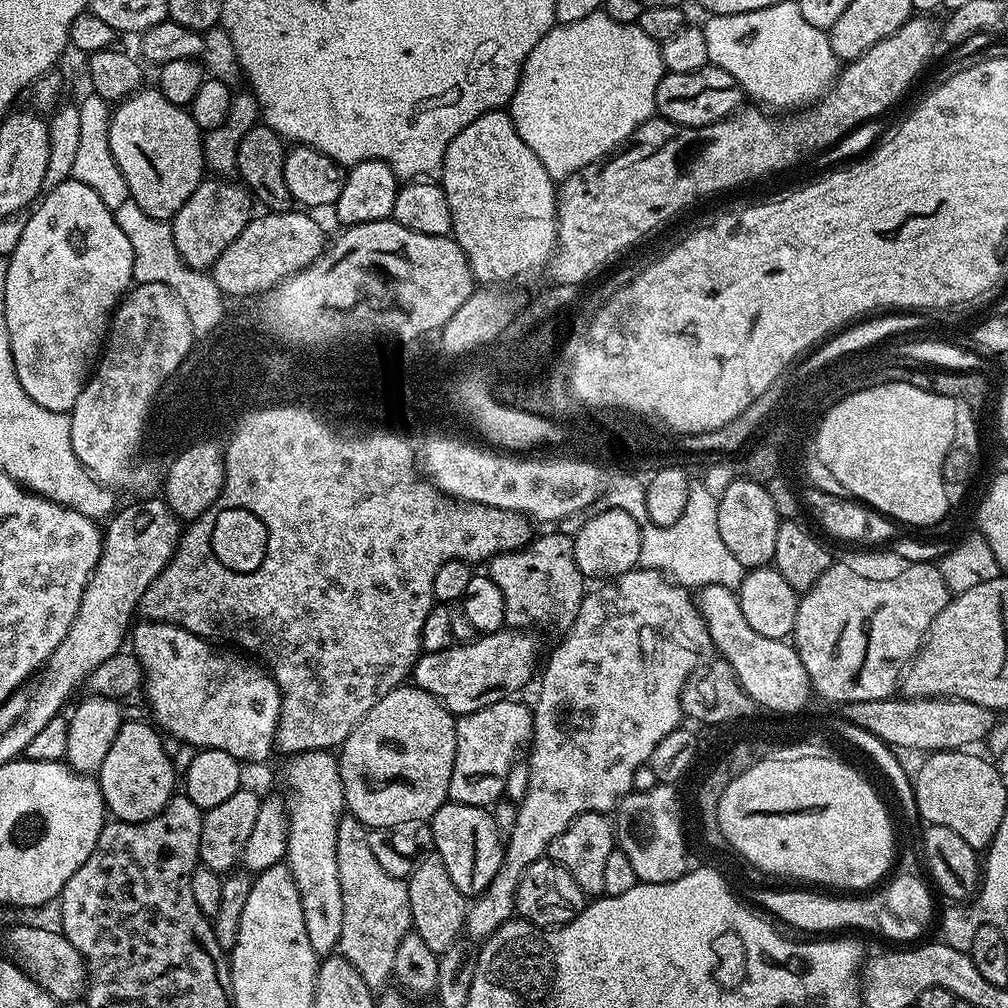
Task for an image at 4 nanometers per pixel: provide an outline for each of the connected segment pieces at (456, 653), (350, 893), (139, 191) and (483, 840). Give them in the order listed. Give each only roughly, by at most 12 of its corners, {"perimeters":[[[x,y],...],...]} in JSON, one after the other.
{"perimeters":[[[528,630],[424,652],[411,683],[457,717],[537,671]],[[338,822],[338,952],[380,990],[413,931],[408,885]],[[159,87],[111,109],[129,197],[171,221],[206,176],[202,129]],[[449,802],[432,846],[465,898],[490,886],[505,837],[488,808]]]}

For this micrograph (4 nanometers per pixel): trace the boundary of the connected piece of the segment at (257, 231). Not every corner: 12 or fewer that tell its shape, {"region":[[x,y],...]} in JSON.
{"region":[[304,210],[253,215],[210,274],[255,298],[326,247]]}

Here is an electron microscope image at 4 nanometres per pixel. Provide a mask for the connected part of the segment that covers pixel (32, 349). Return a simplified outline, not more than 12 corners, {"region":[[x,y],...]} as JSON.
{"region":[[81,181],[44,192],[8,256],[22,390],[71,413],[134,250]]}

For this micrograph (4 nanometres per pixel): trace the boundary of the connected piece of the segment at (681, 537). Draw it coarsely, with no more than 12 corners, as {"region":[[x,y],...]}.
{"region":[[718,514],[690,534],[640,534],[639,567],[689,590],[736,590],[746,569]]}

